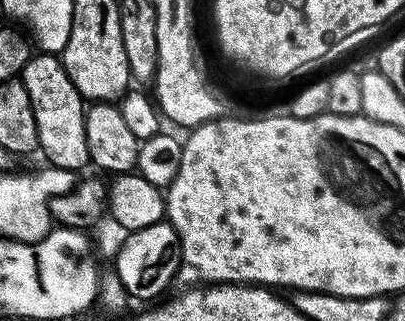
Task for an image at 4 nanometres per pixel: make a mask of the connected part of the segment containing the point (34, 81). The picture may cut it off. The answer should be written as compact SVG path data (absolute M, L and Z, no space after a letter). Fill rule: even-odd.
M35 53L25 65L21 81L29 93L29 101L33 105L33 117L37 121L37 137L39 151L46 162L53 167L60 167L66 171L82 172L83 166L89 163L89 148L86 145L86 117L85 100L73 85L69 73L63 68L62 58L55 53Z

